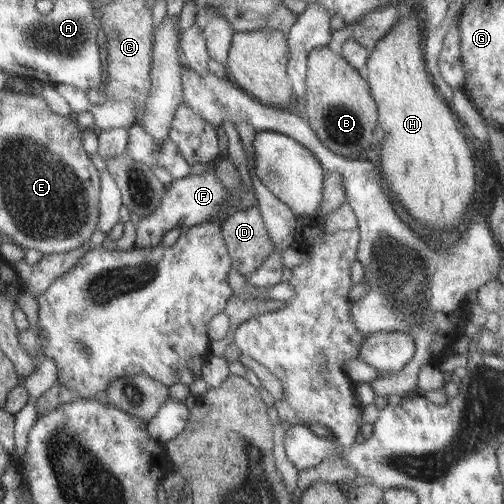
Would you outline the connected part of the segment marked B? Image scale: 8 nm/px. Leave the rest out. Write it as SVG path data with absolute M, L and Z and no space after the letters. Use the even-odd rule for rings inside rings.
M329 46L312 49L306 61L306 104L298 107L303 117L308 120L318 138L336 154L358 156L366 146L372 145L370 138L375 138L374 128L378 120L378 107L364 75L352 68L347 60Z

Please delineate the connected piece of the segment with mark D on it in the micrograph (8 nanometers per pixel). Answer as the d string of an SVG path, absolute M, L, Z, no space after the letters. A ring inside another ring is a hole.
M257 207L230 214L221 224L221 233L232 257L232 269L243 276L256 272L268 263L275 249Z

